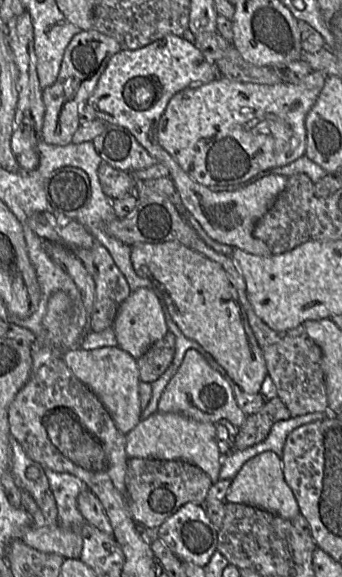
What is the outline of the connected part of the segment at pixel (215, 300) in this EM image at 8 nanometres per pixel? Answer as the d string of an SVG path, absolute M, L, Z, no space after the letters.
M178 241L135 244L131 246L130 259L135 273L151 281L150 288L158 296L165 315L171 318L186 338L201 346L209 365L227 380L238 406L243 401L241 394L261 393L262 383L268 376L266 362L249 325L247 313L239 304L237 291L223 267Z

